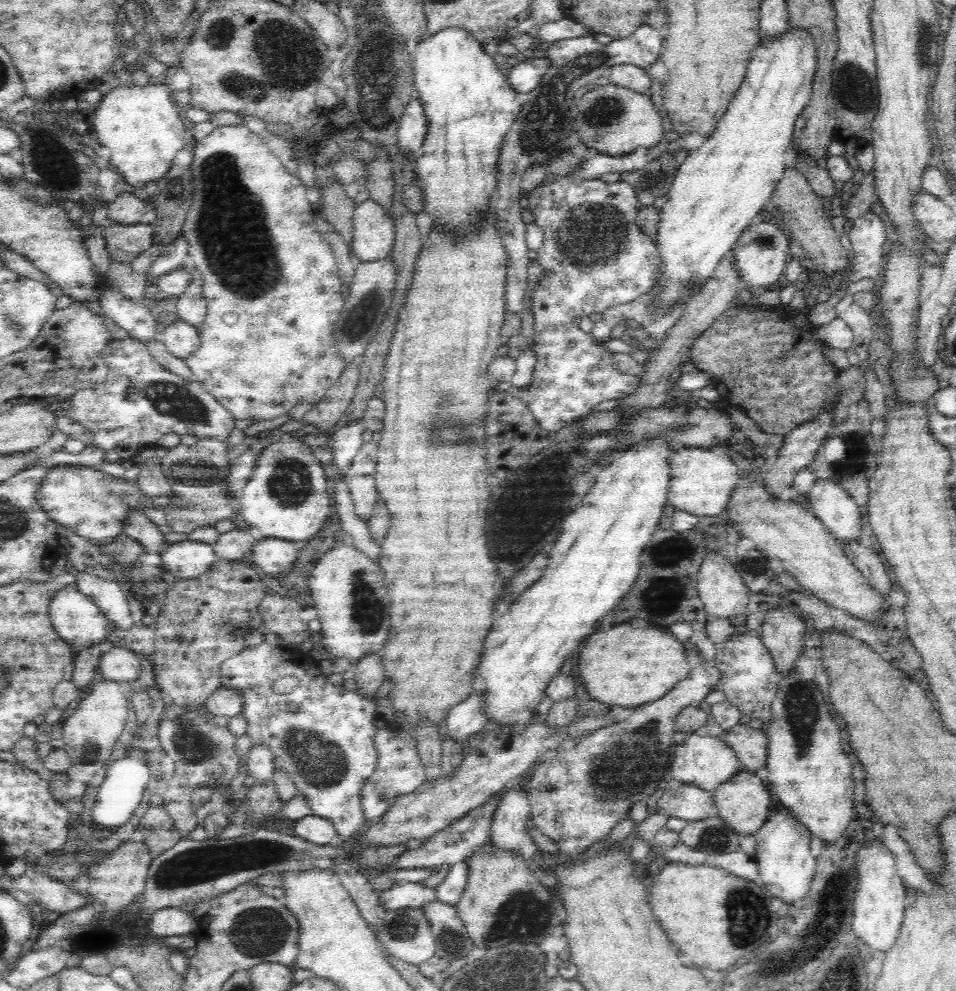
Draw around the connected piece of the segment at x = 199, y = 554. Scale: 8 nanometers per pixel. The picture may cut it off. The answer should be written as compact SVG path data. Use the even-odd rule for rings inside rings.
M194 537L166 546L159 570L170 572L176 580L190 580L210 570L218 560L212 544Z

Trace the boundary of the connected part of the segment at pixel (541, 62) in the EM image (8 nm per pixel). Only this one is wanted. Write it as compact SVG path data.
M545 55L538 56L532 60L522 60L520 64L513 66L511 71L505 76L508 84L520 94L526 94L537 88L542 80L542 75L546 74L549 67L549 60Z

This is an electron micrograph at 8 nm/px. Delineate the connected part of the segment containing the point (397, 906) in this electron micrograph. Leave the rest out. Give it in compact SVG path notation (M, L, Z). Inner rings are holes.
M420 883L394 885L389 890L379 894L383 909L400 910L404 908L421 908L423 904L435 900L435 889L426 888Z

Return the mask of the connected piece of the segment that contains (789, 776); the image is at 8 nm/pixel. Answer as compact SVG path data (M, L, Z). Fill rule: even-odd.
M792 670L790 673L787 673L786 676L781 677L781 683L778 684L776 689L775 697L771 702L771 719L769 720L770 727L767 730L767 764L765 765L769 772L769 782L772 785L772 788L776 792L776 795L779 798L780 804L795 817L795 820L798 820L805 828L808 828L811 836L818 837L821 839L824 844L832 844L836 838L844 836L844 831L846 831L853 813L853 795L854 790L854 781L853 781L853 771L852 766L850 765L853 761L852 758L846 758L848 754L840 752L844 750L844 744L842 744L842 730L840 726L836 724L836 716L830 706L828 700L824 700L824 695L818 687L816 681L807 682L799 673L799 670Z

